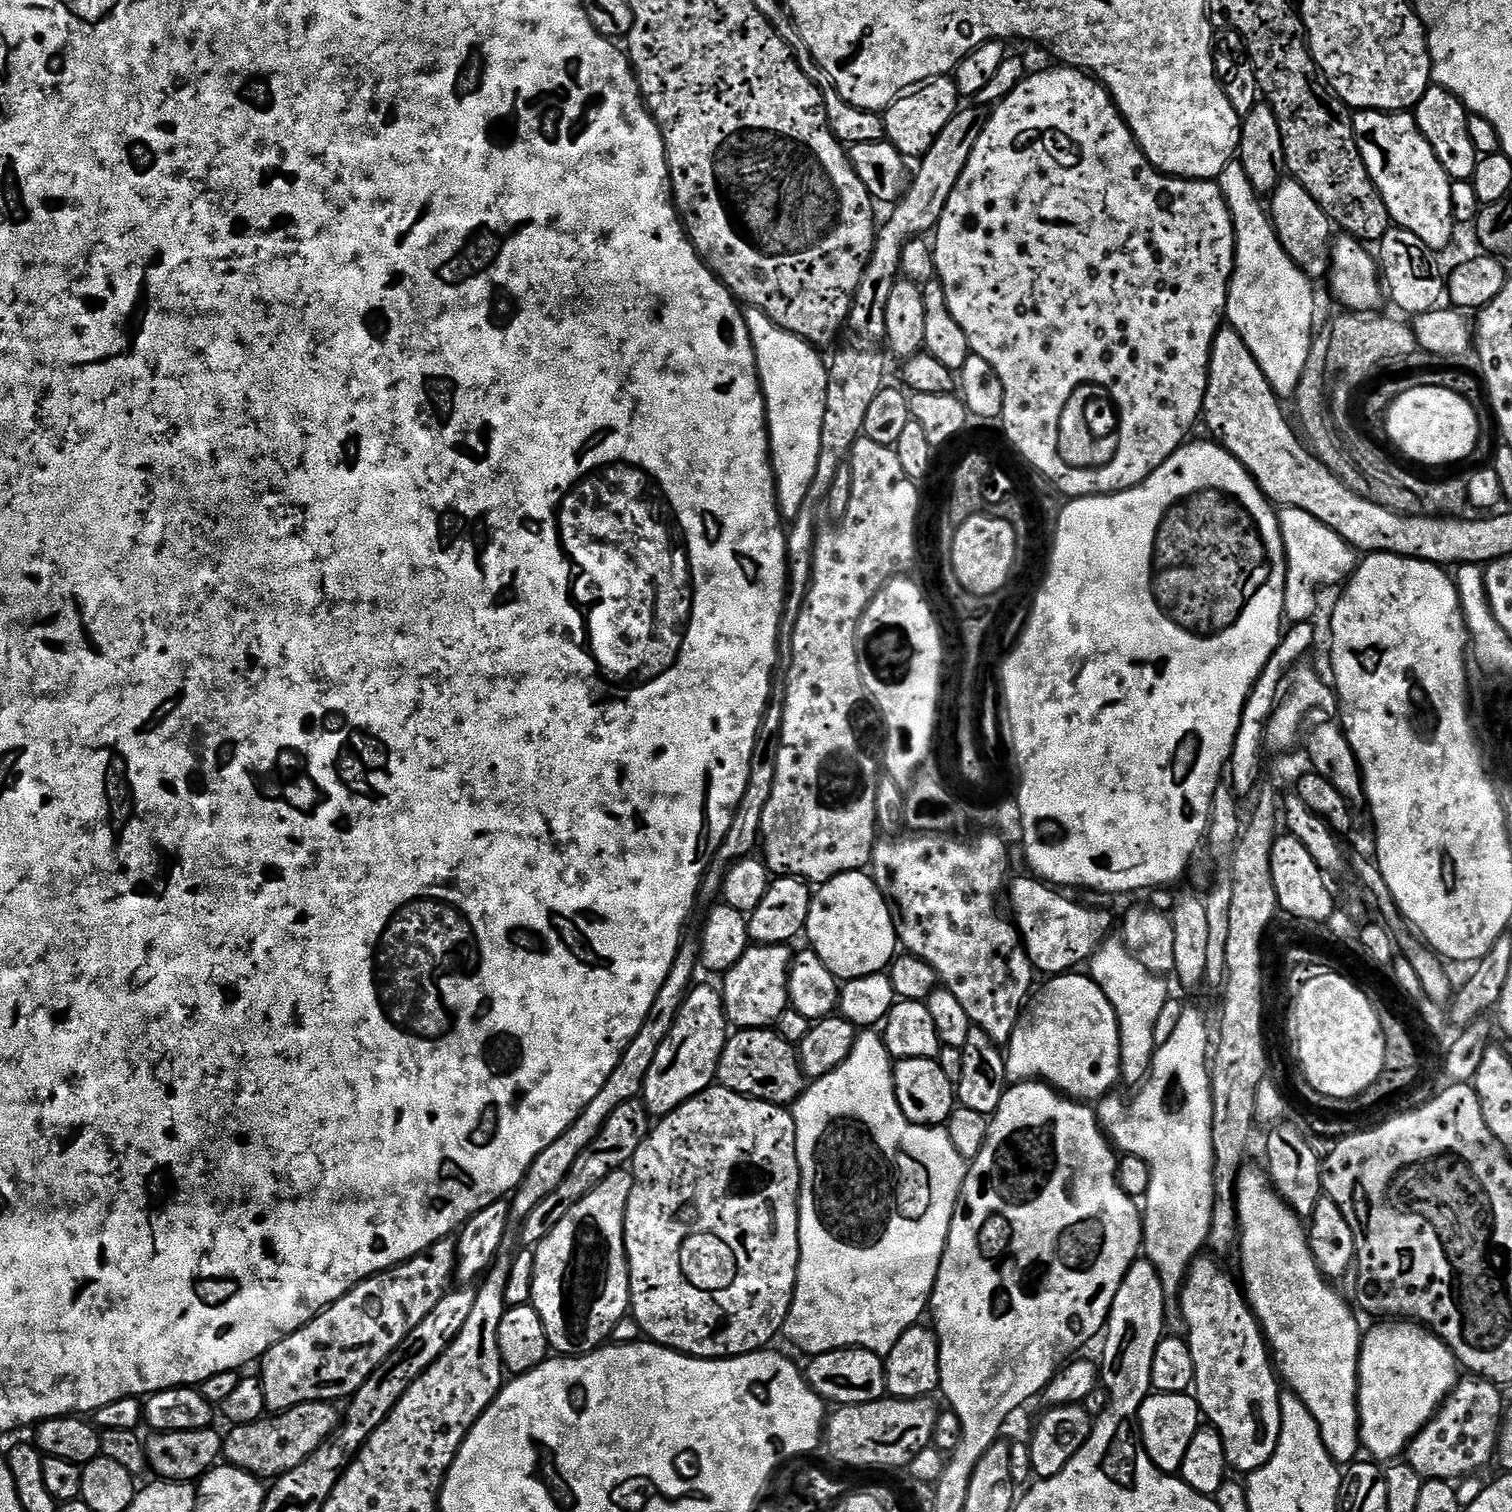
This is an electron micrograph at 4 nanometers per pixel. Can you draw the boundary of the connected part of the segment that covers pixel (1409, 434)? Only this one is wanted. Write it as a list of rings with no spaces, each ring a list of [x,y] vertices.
[[[1438,386],[1412,387],[1388,407],[1387,439],[1392,439],[1400,447],[1402,455],[1432,468],[1466,459],[1475,450],[1480,435],[1482,429],[1476,411],[1466,398],[1454,394],[1454,390],[1442,390]]]

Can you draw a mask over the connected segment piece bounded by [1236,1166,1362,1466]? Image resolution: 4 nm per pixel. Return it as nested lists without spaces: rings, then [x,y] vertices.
[[[1245,1167],[1236,1179],[1236,1213],[1240,1219],[1238,1254],[1240,1252],[1242,1291],[1248,1297],[1248,1305],[1252,1307],[1252,1313],[1264,1330],[1264,1338],[1274,1357],[1275,1367],[1283,1383],[1304,1403],[1306,1410],[1314,1414],[1314,1422],[1318,1422],[1318,1430],[1330,1458],[1335,1464],[1351,1465],[1359,1457],[1356,1455],[1362,1452],[1358,1399],[1362,1327],[1356,1321],[1357,1313],[1353,1305],[1348,1305],[1320,1273],[1312,1248],[1308,1245],[1305,1221],[1276,1193],[1263,1167]]]

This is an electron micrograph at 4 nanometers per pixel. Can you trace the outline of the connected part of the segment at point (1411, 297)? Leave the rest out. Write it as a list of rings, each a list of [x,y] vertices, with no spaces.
[[[1392,226],[1379,240],[1378,248],[1380,248],[1378,263],[1383,287],[1390,300],[1393,300],[1402,311],[1409,312],[1409,317],[1415,318],[1431,312],[1445,299],[1445,273],[1443,271],[1440,273],[1440,264],[1436,261],[1439,260],[1437,253],[1428,248],[1426,242],[1422,242],[1422,238],[1410,234],[1410,230]]]

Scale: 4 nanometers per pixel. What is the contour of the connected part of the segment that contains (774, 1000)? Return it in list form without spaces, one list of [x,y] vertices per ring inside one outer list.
[[[782,944],[749,946],[740,961],[730,971],[723,973],[724,1012],[733,1029],[768,1028],[789,1010],[788,973],[794,959],[793,949],[790,949]]]

